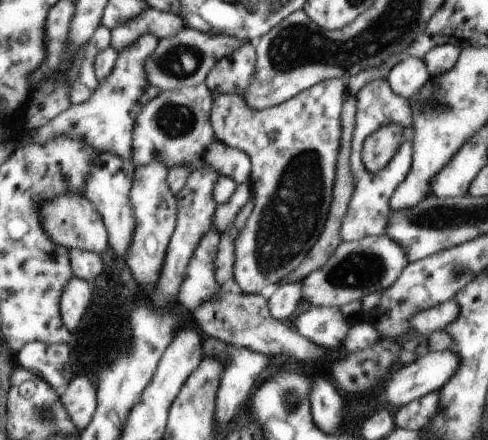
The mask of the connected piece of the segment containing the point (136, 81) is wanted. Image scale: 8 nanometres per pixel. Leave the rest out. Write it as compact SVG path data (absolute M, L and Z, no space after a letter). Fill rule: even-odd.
M143 35L125 51L120 51L113 72L98 84L89 99L78 105L71 105L47 124L35 129L32 142L43 144L57 136L67 135L83 139L100 153L109 153L132 162L132 140L136 116L150 100L162 90L148 81L145 61L154 53L158 45L156 36Z

